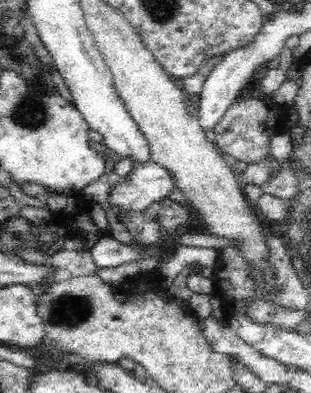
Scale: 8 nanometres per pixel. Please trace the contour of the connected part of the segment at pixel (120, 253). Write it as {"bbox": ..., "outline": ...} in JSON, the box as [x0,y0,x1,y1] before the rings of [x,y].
{"bbox":[90,237,141,269],"outline":[[[101,237],[90,251],[93,262],[101,269],[117,267],[141,259],[137,251],[109,237]]]}

